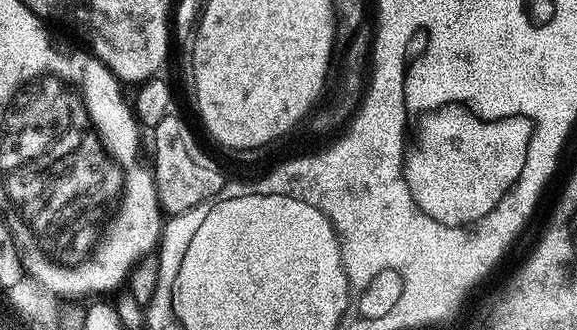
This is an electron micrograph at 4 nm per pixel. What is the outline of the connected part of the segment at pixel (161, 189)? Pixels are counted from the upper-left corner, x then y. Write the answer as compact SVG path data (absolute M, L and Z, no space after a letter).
M171 112L152 128L154 134L154 182L158 185L158 201L167 215L183 214L196 204L204 204L218 197L220 192L220 168L213 157L205 158L194 154L198 142L192 131L186 127L178 112Z

